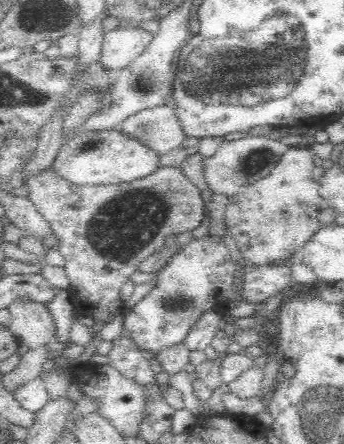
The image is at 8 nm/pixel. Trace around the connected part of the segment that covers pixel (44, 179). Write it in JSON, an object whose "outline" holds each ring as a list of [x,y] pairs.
{"outline":[[[47,166],[25,175],[23,191],[63,240],[60,253],[66,258],[64,270],[70,279],[76,314],[82,317],[90,315],[94,320],[106,323],[122,313],[121,287],[131,279],[139,263],[170,245],[175,237],[197,229],[203,223],[206,210],[199,187],[187,179],[181,166],[163,166],[157,173],[141,180],[110,185],[77,184],[65,178],[61,171]]]}

